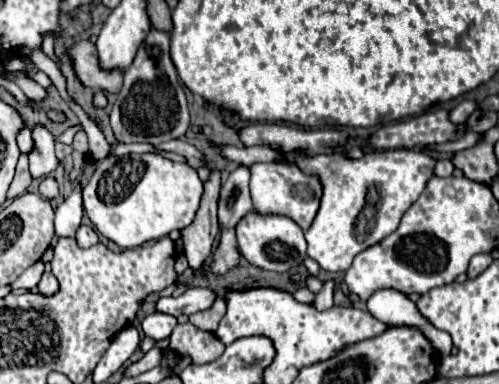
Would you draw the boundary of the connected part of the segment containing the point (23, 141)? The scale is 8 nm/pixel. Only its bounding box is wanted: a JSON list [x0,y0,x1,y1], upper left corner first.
[16,126,32,152]

